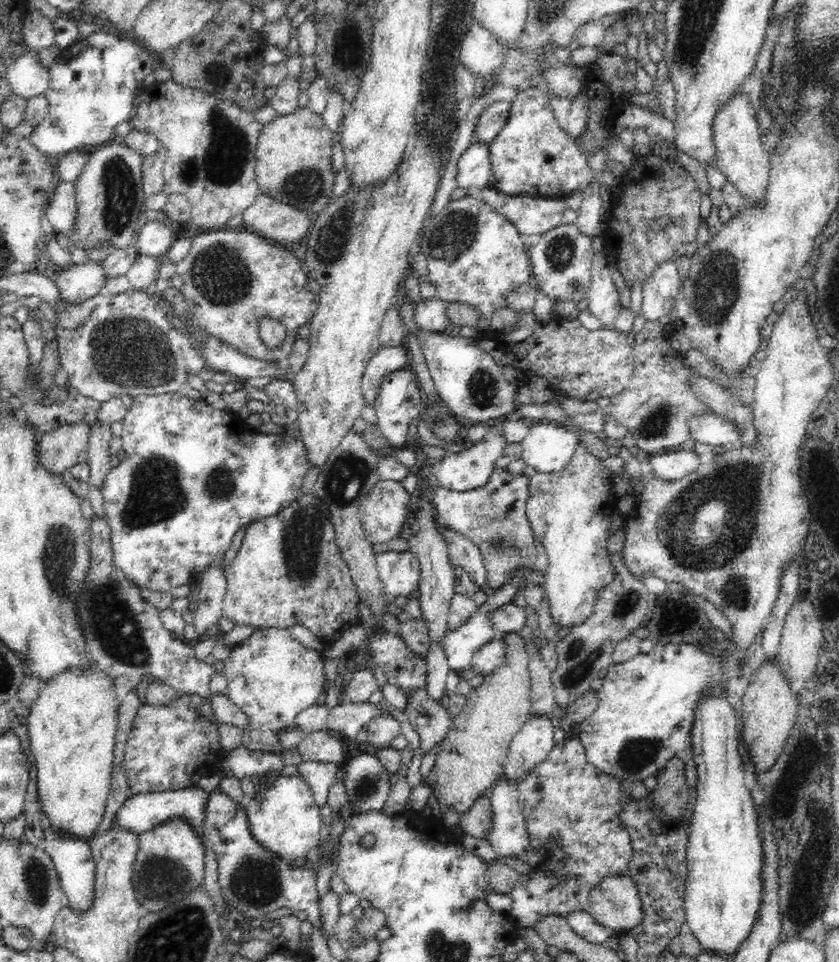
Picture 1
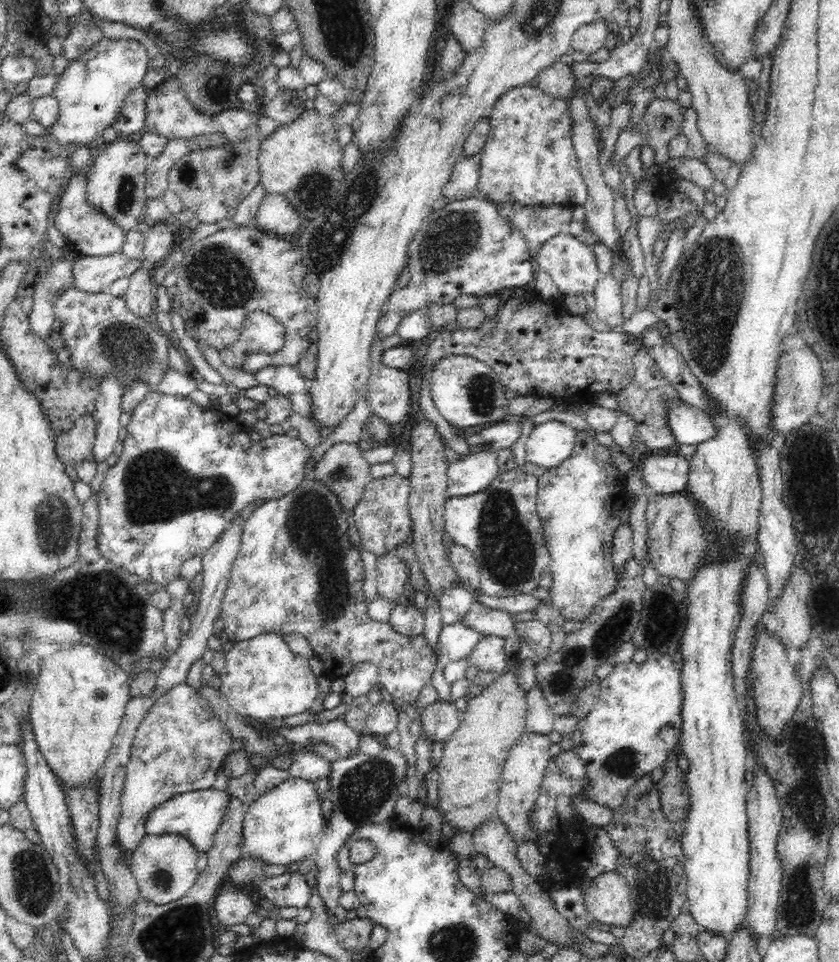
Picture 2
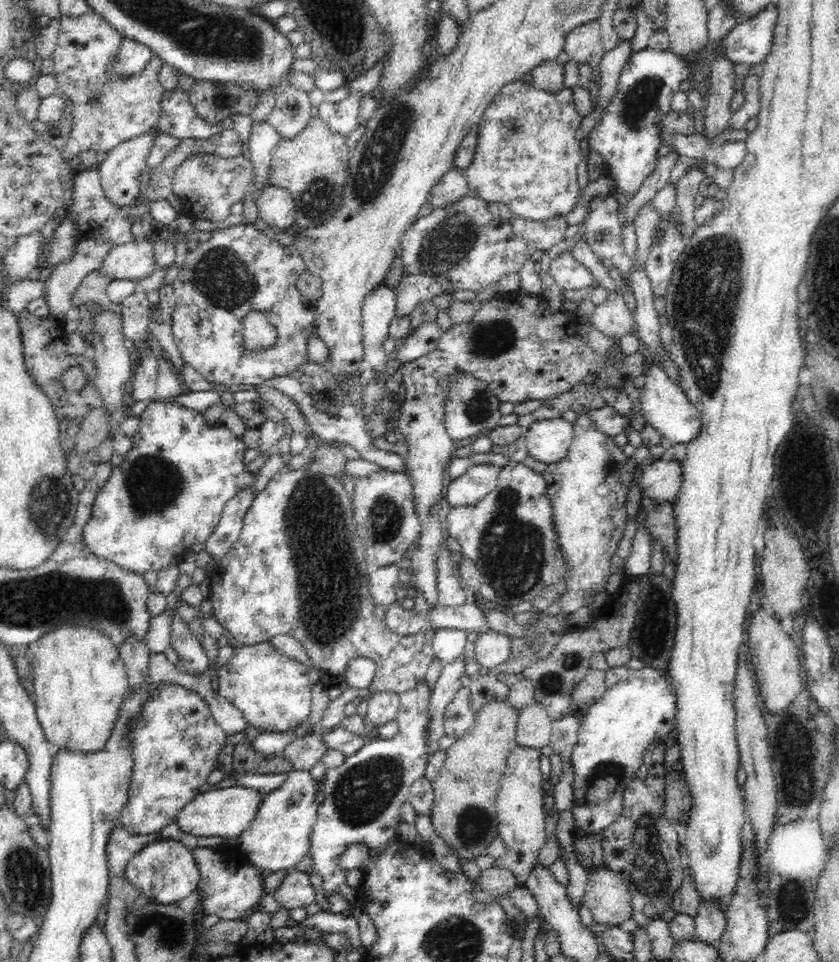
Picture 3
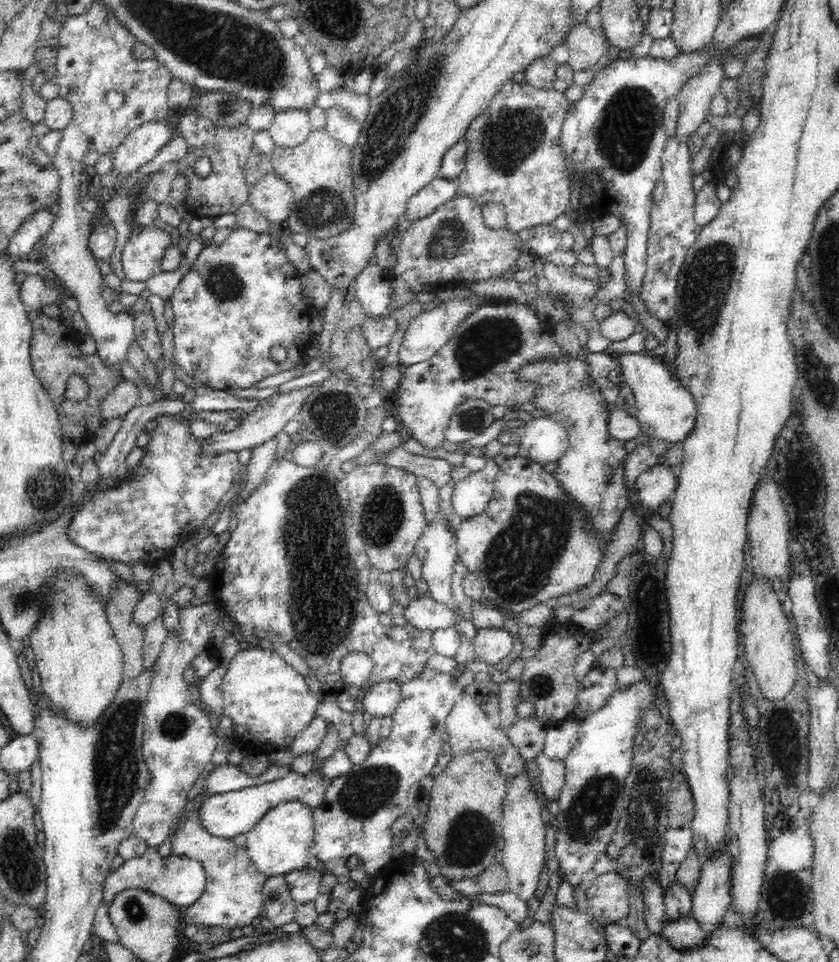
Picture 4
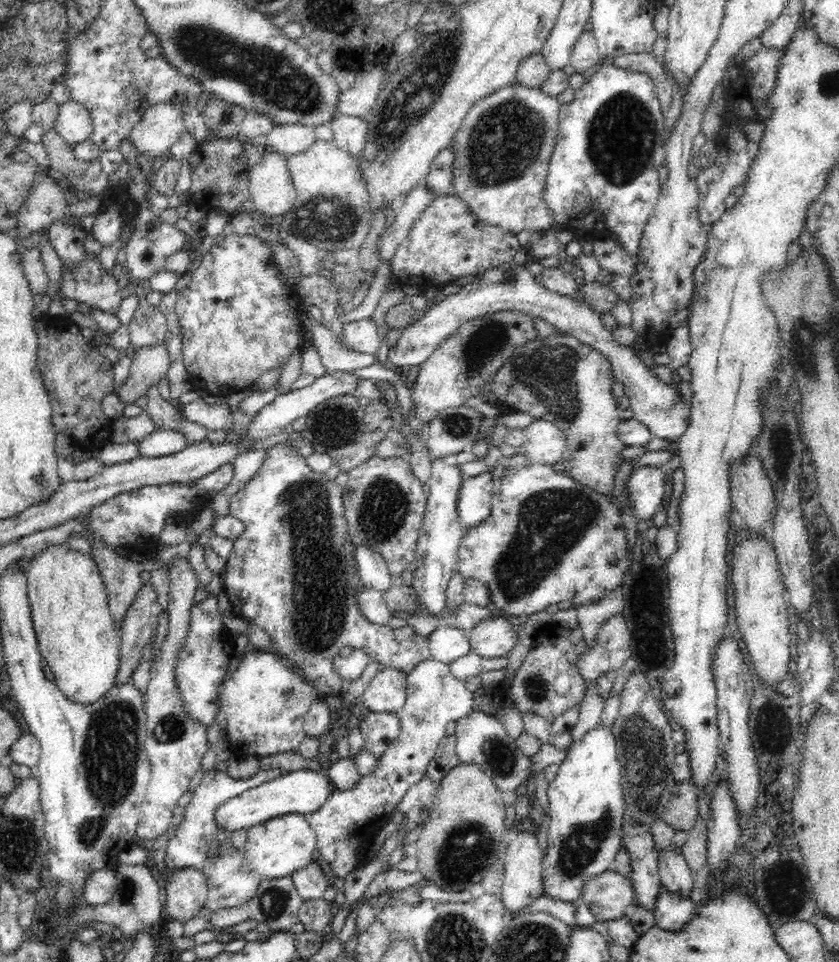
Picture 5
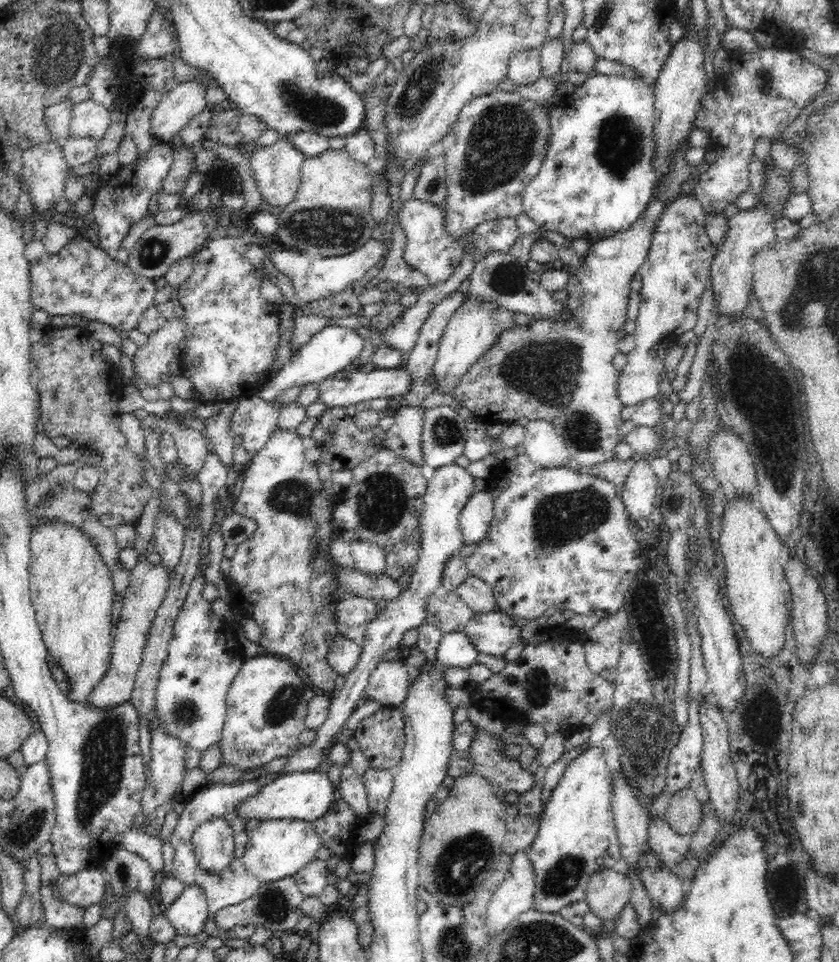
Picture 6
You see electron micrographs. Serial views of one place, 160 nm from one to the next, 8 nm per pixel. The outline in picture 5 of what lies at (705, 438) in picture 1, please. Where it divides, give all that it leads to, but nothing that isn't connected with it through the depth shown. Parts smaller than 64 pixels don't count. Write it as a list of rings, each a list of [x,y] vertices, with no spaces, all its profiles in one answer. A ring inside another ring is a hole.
[[[512,262],[488,268],[458,292],[449,294],[444,300],[426,309],[418,322],[404,327],[396,345],[389,350],[388,366],[395,368],[421,365],[448,336],[456,334],[462,324],[486,313],[498,311],[520,311],[535,318],[542,318],[557,331],[567,333],[592,350],[601,352],[611,362],[615,378],[624,385],[625,395],[629,396],[633,410],[633,418],[646,426],[654,437],[675,441],[686,432],[690,424],[691,403],[682,397],[677,384],[669,385],[660,381],[632,347],[620,344],[614,339],[613,332],[602,325],[600,313],[592,310],[584,302],[580,303],[550,292],[524,265]]]

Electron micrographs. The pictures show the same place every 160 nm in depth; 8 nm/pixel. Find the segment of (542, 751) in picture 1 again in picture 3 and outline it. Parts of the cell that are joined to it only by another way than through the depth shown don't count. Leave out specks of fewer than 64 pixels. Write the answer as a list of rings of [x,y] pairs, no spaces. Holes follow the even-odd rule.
[[[515,746],[508,755],[507,765],[503,777],[501,778],[500,788],[495,800],[498,814],[498,832],[500,838],[506,843],[506,854],[502,858],[495,859],[493,866],[506,868],[514,873],[516,882],[519,886],[524,886],[530,870],[538,865],[538,854],[546,842],[544,821],[547,813],[543,808],[543,779],[540,771],[540,753],[539,748]]]

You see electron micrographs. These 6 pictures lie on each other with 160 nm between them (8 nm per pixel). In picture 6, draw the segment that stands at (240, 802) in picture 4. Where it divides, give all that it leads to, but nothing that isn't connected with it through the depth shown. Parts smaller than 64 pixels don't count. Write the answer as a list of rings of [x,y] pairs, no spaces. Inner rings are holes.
[[[302,771],[279,774],[273,781],[265,782],[257,794],[246,798],[246,802],[237,806],[238,814],[246,820],[282,820],[296,819],[312,822],[320,818],[337,799],[336,784],[320,771]]]

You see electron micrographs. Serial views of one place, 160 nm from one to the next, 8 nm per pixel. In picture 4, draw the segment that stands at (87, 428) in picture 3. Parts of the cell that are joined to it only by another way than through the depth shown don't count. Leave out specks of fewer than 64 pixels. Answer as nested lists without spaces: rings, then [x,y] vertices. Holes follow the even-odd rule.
[[[121,380],[105,396],[101,404],[101,418],[110,420],[118,416],[124,416],[129,410],[132,410],[138,404],[140,393],[138,386],[128,380]]]

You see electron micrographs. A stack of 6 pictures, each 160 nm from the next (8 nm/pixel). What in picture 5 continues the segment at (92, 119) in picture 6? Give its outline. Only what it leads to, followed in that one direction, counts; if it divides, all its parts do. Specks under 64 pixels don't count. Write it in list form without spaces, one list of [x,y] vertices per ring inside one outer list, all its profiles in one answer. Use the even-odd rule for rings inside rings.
[[[70,101],[58,108],[58,118],[53,128],[71,145],[84,142],[93,133],[92,118],[86,107]]]

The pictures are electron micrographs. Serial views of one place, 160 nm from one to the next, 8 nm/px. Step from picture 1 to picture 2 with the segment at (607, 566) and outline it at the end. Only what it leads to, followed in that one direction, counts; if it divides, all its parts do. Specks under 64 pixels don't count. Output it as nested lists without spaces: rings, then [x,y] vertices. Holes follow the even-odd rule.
[[[577,431],[571,455],[558,466],[546,469],[538,478],[536,513],[538,513],[538,518],[540,518],[540,523],[542,523],[544,541],[546,541],[546,547],[548,547],[548,551],[550,552],[550,565],[548,565],[547,568],[548,572],[552,575],[552,586],[550,586],[549,597],[555,609],[560,611],[560,614],[564,616],[565,620],[586,620],[586,618],[590,616],[590,612],[594,610],[594,606],[598,604],[598,601],[615,590],[618,581],[618,573],[616,569],[614,569],[611,556],[613,550],[612,542],[614,536],[616,536],[616,530],[622,526],[621,512],[626,508],[628,496],[626,494],[626,479],[623,474],[620,474],[620,470],[616,468],[616,465],[612,464],[611,454],[608,447],[601,445],[594,438],[594,435],[591,435],[587,431]]]

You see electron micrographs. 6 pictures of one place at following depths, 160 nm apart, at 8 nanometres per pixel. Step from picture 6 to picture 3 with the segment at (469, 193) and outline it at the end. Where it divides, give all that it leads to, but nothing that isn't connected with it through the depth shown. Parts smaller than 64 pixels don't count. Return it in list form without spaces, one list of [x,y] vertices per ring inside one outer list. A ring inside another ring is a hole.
[[[523,81],[504,85],[477,124],[478,144],[474,160],[462,169],[470,194],[487,203],[504,203],[514,217],[533,221],[545,221],[572,212],[581,193],[576,170],[582,161],[582,150],[576,132],[582,119],[575,108],[572,88],[564,87],[556,93],[550,93]]]

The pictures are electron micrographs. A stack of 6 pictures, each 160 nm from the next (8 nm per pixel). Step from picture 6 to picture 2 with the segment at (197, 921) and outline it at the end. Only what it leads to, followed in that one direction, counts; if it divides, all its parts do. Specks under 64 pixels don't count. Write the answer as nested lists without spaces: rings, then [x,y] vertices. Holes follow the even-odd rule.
[[[181,834],[146,835],[132,853],[130,868],[136,878],[139,894],[158,906],[182,898],[201,874],[201,858],[196,847]]]

